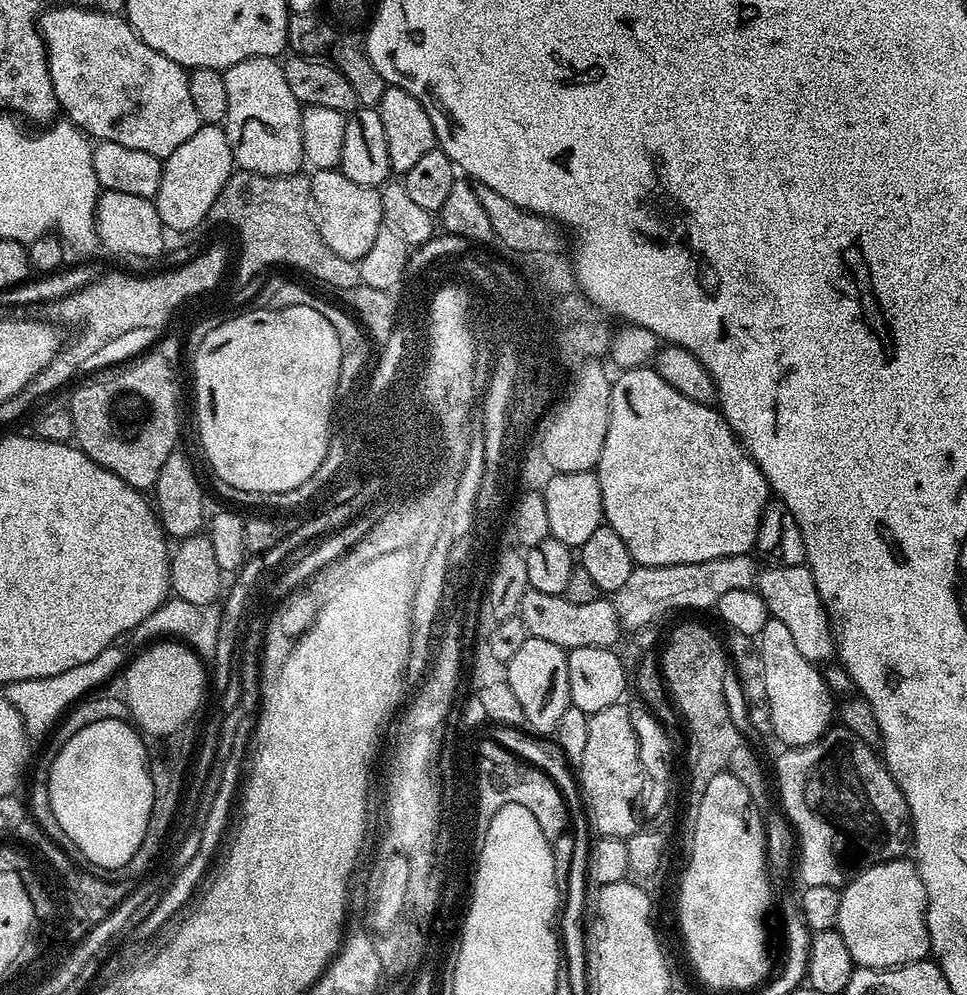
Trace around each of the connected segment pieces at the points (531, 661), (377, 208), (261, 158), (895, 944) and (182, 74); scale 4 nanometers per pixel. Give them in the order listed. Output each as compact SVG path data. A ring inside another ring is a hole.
M529 636L514 653L514 658L507 660L506 668L508 685L522 705L527 727L536 734L555 733L558 722L562 722L562 714L566 714L566 710L572 707L568 652L554 646L554 642L546 642L546 638Z
M334 168L313 171L310 179L316 223L320 225L326 246L330 246L330 250L334 250L334 254L339 254L342 258L359 262L368 253L370 246L374 246L378 230L385 227L380 188L358 186L358 182L350 182L344 172Z
M271 56L246 58L246 62L238 62L234 66L223 69L226 82L226 118L223 130L230 142L233 165L241 172L257 172L267 176L295 176L305 167L302 150L302 122L300 113L302 105L290 94L290 86L286 82L284 65L279 59Z
M911 859L887 860L857 872L840 894L836 928L850 950L853 965L861 968L900 968L929 955L926 910L928 899Z
M68 4L65 8L52 8L41 11L38 21L40 36L44 40L44 47L48 50L48 69L50 70L50 82L54 82L54 94L59 111L66 114L81 132L87 134L93 141L109 140L118 142L118 146L130 146L130 150L146 150L146 154L154 154L161 158L174 154L186 138L194 138L194 134L200 128L202 121L198 118L198 110L194 110L194 102L190 98L190 86L188 85L188 72L181 68L166 54L158 54L158 50L150 50L142 38L129 26L123 15L115 16L112 12L91 12L88 8L75 8Z

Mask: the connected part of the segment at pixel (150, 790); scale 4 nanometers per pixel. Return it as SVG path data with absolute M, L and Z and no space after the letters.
M106 720L100 722L93 722L90 726L85 726L82 730L78 731L78 734L74 736L74 738L70 739L66 742L65 745L61 746L61 750L58 751L58 756L55 758L53 764L49 768L49 780L48 780L48 790L49 790L49 798L50 798L50 806L53 807L54 816L57 818L59 825L61 826L62 830L66 830L66 834L69 836L69 845L72 848L76 847L78 851L84 855L83 859L87 861L89 864L95 864L98 862L99 864L104 865L107 870L114 870L114 868L128 868L131 865L132 859L134 858L136 851L142 846L143 836L146 834L147 823L150 820L150 812L152 808L152 803L154 802L155 792L154 786L151 784L151 774L149 772L149 757L150 752L149 749L146 747L146 740L143 735L128 720Z

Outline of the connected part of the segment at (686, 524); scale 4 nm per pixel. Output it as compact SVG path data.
M643 366L621 371L620 377L612 380L612 397L608 411L608 429L602 446L600 460L594 469L598 482L602 486L602 506L607 524L618 530L622 542L630 550L633 561L639 567L650 566L678 566L679 564L693 564L694 562L710 562L714 558L727 556L747 556L755 549L756 535L764 508L770 503L770 489L762 470L748 455L743 444L733 434L731 426L724 420L724 415L713 405L690 402L686 394L674 390L670 382L666 382L656 373L655 367Z

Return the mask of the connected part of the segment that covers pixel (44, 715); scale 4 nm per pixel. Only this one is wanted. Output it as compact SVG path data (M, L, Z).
M113 646L102 650L90 658L90 662L82 662L82 666L74 666L74 670L62 670L62 674L54 674L50 678L30 678L19 680L7 685L6 695L8 701L16 707L22 718L24 728L29 737L47 737L56 728L58 721L75 705L89 694L95 693L99 684L107 685L114 676L123 669L126 655L120 646Z

